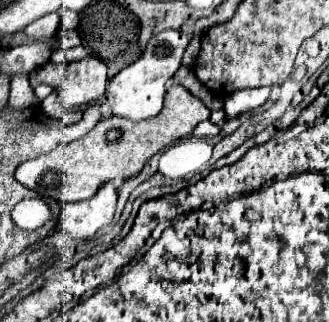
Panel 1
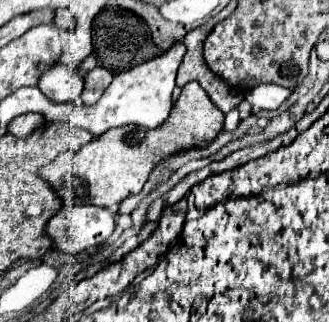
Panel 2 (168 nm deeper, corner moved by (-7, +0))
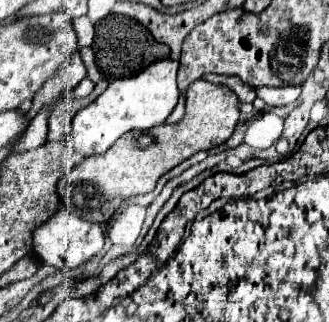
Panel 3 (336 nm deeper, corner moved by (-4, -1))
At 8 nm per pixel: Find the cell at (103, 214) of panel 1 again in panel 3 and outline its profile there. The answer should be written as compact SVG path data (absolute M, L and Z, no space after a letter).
M56 212L48 222L34 230L34 252L40 256L42 262L58 266L58 268L78 268L80 264L88 262L104 248L104 228L102 224L82 220L72 212Z

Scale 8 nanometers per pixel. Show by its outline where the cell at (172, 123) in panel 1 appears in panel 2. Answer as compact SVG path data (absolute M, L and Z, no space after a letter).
M187 83L169 119L157 129L143 129L139 125L127 125L111 129L81 147L69 161L67 151L55 161L41 169L41 177L51 183L51 187L63 197L67 205L95 205L95 207L115 207L123 199L137 195L151 171L167 161L169 157L187 151L207 147L223 129L225 115L209 99L199 83Z

